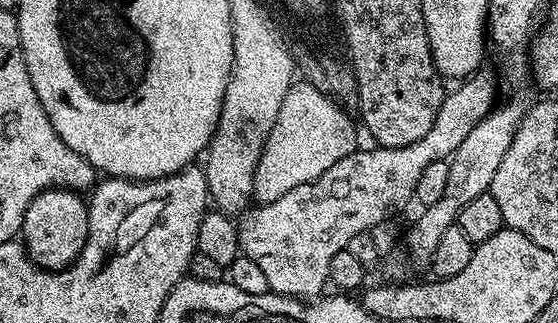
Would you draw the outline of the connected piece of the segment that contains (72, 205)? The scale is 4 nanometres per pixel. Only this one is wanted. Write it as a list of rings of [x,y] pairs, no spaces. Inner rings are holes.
[[[47,188],[25,210],[21,243],[37,266],[59,272],[75,263],[91,229],[89,204],[78,191],[70,188]]]

